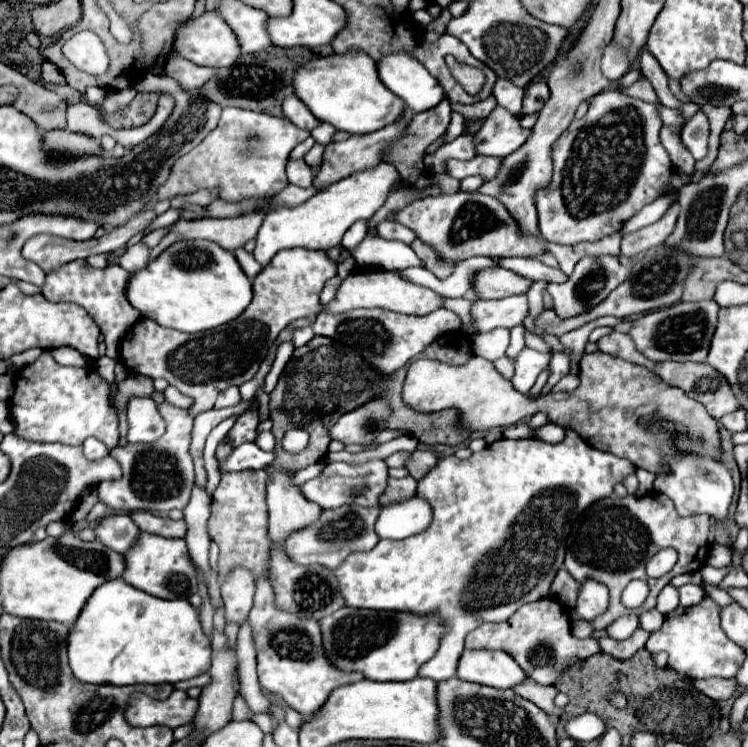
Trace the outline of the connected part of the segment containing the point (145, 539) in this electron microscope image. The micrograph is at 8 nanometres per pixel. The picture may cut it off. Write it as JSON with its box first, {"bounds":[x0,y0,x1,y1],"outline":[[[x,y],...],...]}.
{"bounds":[123,533,197,599],"outline":[[[139,533],[139,539],[135,545],[123,555],[127,567],[123,571],[123,579],[161,599],[189,599],[193,593],[197,593],[197,579],[195,579],[195,567],[191,563],[191,557],[187,553],[187,545],[183,539],[165,539],[159,535]]]}

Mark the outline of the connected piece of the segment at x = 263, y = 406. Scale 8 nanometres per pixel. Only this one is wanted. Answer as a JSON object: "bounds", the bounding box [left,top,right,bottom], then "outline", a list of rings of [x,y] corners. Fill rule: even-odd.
{"bounds":[257,390,269,422],"outline":[[[257,390],[257,401],[259,403],[259,418],[260,422],[269,418],[269,395],[263,390]]]}

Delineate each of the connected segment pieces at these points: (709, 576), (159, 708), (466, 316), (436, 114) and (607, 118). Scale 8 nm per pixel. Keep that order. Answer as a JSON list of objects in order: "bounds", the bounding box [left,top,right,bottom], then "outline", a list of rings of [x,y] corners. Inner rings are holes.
[{"bounds":[701,564,732,585],"outline":[[[706,564],[701,570],[702,578],[704,581],[711,585],[719,584],[722,579],[729,573],[732,569],[731,564],[724,568],[714,568],[709,564]]]},{"bounds":[127,691,197,729],"outline":[[[173,691],[165,701],[155,701],[147,695],[133,695],[131,701],[129,701],[129,707],[127,707],[127,721],[135,727],[149,727],[149,725],[167,725],[171,729],[183,725],[183,723],[189,723],[193,717],[195,717],[195,711],[197,711],[197,699],[191,699],[185,691]]]},{"bounds":[443,299,473,325],"outline":[[[443,299],[443,305],[461,317],[462,325],[471,324],[470,309],[473,303],[469,299]]]},{"bounds":[387,99,451,183],"outline":[[[443,99],[439,107],[433,107],[431,111],[415,113],[413,121],[407,127],[407,135],[397,143],[395,151],[387,155],[387,159],[397,167],[405,183],[415,183],[417,177],[425,171],[423,155],[429,143],[433,143],[437,137],[441,137],[447,131],[451,119],[451,103],[449,99]]]},{"bounds":[535,89,673,245],"outline":[[[609,89],[595,95],[587,115],[583,119],[575,119],[551,149],[553,179],[547,187],[539,189],[535,199],[541,235],[551,243],[561,245],[599,241],[601,237],[621,229],[627,219],[639,213],[647,203],[655,201],[673,173],[671,159],[659,141],[661,125],[663,123],[653,103],[633,99],[619,89]]]}]

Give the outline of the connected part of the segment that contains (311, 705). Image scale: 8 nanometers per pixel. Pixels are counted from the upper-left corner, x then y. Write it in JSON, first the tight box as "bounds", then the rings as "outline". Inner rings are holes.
{"bounds":[249,577,363,715],"outline":[[[265,577],[257,581],[249,625],[257,647],[257,675],[261,687],[265,691],[281,695],[285,703],[301,715],[311,715],[313,711],[317,711],[335,687],[363,679],[359,673],[343,673],[335,669],[327,659],[323,659],[319,623],[315,619],[291,615],[275,607],[275,591]]]}

